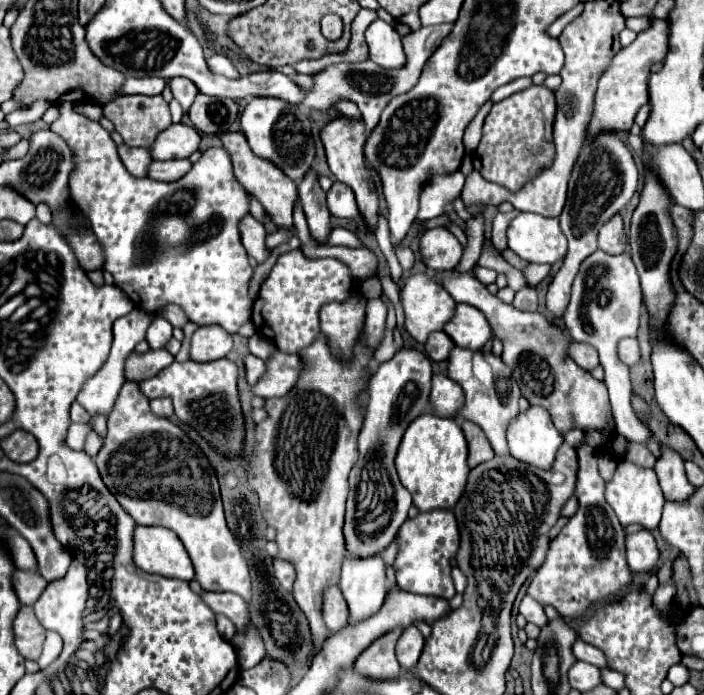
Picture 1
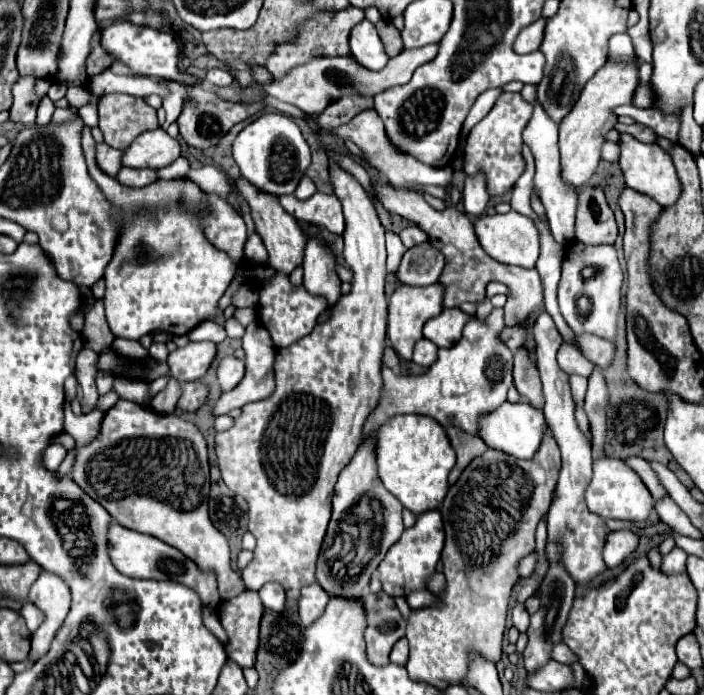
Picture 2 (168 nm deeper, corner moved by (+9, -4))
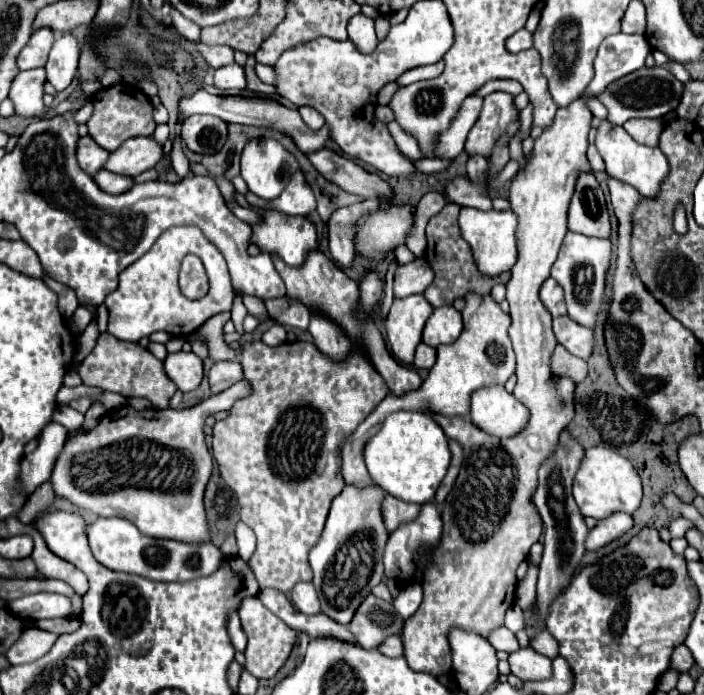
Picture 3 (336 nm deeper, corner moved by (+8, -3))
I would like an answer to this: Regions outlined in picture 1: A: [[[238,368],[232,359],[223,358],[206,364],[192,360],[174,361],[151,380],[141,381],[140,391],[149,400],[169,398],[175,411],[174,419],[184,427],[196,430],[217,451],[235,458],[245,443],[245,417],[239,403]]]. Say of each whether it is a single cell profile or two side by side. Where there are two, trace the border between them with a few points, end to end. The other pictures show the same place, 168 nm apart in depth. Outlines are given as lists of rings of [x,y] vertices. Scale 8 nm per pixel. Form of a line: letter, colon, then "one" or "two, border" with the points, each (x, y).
A: one

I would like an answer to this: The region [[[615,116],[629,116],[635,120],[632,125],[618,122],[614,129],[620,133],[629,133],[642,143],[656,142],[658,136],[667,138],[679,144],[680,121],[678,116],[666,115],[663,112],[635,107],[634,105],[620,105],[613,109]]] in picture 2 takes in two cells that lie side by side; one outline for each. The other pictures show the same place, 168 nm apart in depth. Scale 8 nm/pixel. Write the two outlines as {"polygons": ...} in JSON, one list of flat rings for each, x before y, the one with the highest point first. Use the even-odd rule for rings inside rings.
{"polygons":[[[620,105,613,109,615,116,629,116,635,122,653,129,657,136,667,138,675,144,679,144,680,121,678,116,666,115,663,112,635,107,634,105]],[[618,122,613,128,618,130,620,133,629,133,630,135,633,135,635,139,638,139,638,141,641,141,642,143,653,143,656,142,656,139,658,138,653,129,646,125,642,125,642,123,639,124,634,122,632,125,626,125]]]}

